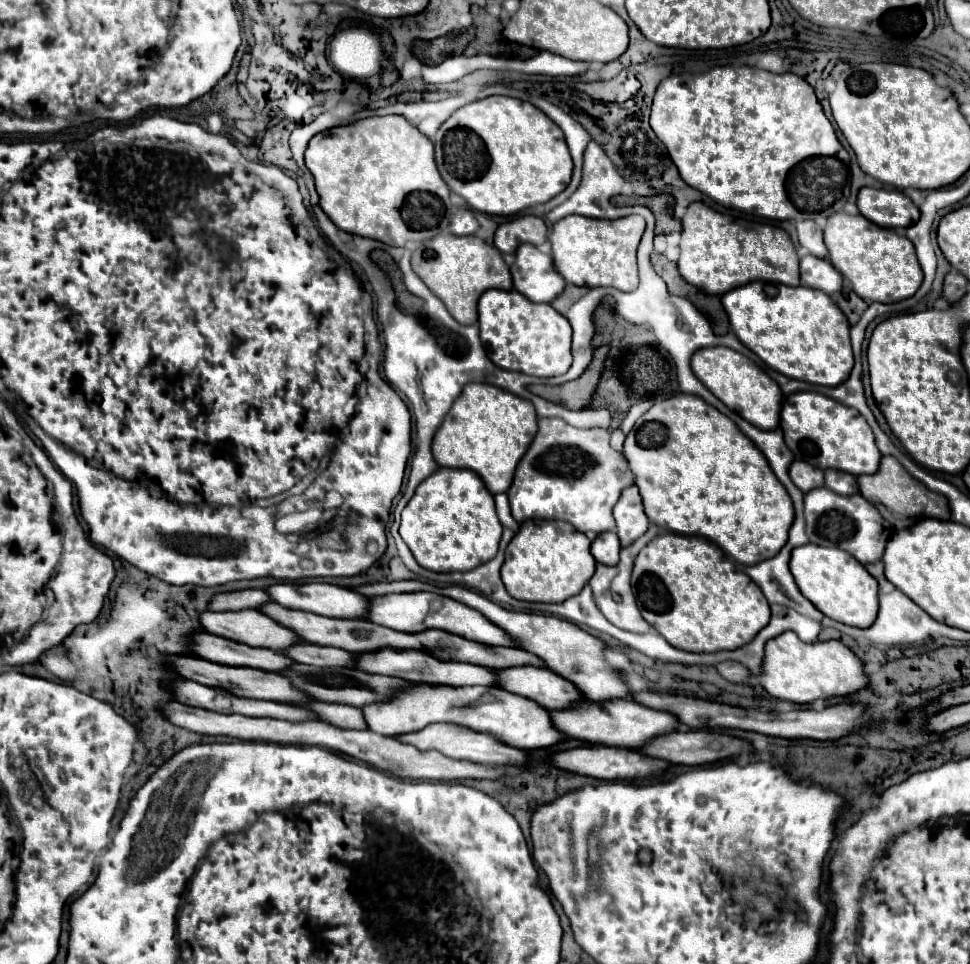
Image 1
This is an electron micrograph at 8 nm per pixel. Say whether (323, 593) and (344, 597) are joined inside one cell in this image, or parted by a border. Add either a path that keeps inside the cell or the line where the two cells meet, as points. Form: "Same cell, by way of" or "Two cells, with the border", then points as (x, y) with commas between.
Same cell, by way of (333, 594)

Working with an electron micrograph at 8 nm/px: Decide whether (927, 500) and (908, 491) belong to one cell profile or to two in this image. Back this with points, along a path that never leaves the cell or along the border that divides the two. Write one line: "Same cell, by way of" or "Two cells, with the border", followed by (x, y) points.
Same cell, by way of (919, 492)

